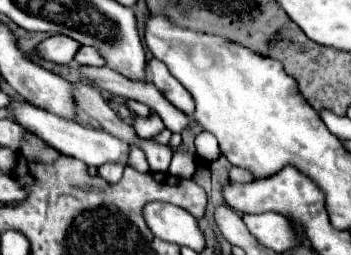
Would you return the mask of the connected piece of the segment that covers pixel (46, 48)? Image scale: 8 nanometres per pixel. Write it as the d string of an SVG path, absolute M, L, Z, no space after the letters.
M58 34L58 36L50 36L50 38L42 40L36 46L36 54L54 64L70 64L78 48L80 48L80 44L76 44L76 40Z

